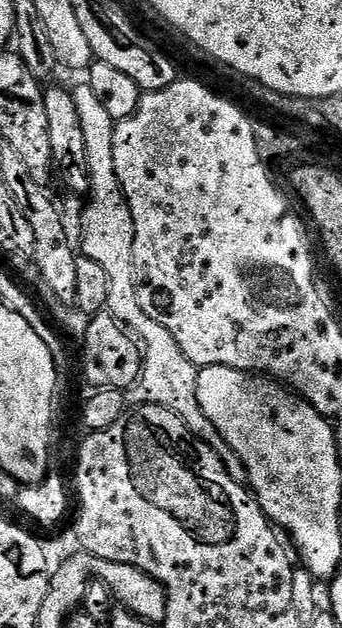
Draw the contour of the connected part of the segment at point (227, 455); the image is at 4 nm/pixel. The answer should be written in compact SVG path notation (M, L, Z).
M83 83L83 85L77 87L74 86L73 92L75 94L75 102L77 103L77 116L81 119L81 131L85 134L85 155L87 156L87 170L89 171L89 177L91 179L91 191L86 198L86 201L88 200L87 210L83 213L81 253L82 256L93 259L93 263L101 263L105 275L109 275L109 299L107 300L107 309L111 316L126 326L128 330L138 334L140 338L142 338L141 336L147 337L147 349L145 345L146 368L144 368L141 378L143 390L140 391L140 398L138 400L148 405L161 405L164 409L176 413L221 459L221 463L225 467L227 474L232 477L237 484L246 486L247 472L241 463L241 459L237 455L237 451L233 451L233 447L229 447L229 443L225 443L225 439L221 439L221 431L217 431L217 427L213 427L213 423L209 423L205 411L201 411L201 403L197 397L199 369L192 361L183 357L182 351L175 347L174 341L170 339L165 340L163 328L153 319L149 319L149 315L145 315L145 311L141 311L141 303L137 303L135 268L133 267L133 239L135 238L133 211L129 211L129 203L125 199L123 188L121 187L121 179L117 179L117 167L113 163L113 135L115 134L117 122L111 118L109 111L105 111L101 99L97 99L97 95L93 95L90 84Z

